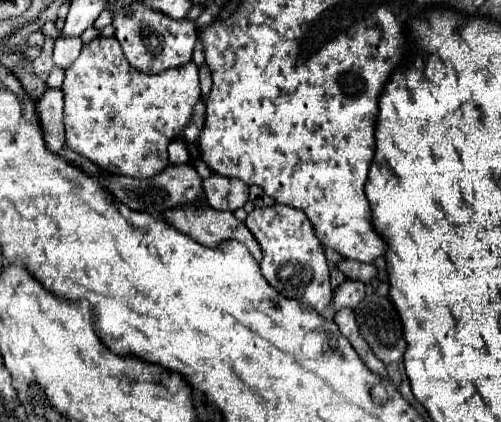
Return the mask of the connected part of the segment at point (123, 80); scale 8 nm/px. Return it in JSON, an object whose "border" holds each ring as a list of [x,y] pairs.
{"border":[[[97,37],[89,45],[83,45],[81,55],[65,71],[63,81],[65,93],[65,141],[67,145],[91,159],[101,169],[111,175],[123,175],[133,179],[155,177],[169,165],[167,145],[181,137],[185,127],[191,121],[193,107],[201,99],[199,75],[195,63],[187,63],[159,75],[147,75],[133,69],[121,51],[121,45],[115,37]]]}

